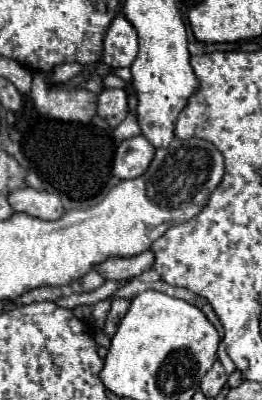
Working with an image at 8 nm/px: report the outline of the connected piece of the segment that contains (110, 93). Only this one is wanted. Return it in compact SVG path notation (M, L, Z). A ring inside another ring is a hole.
M106 89L98 99L98 115L106 119L112 127L118 127L128 115L128 101L124 89Z

